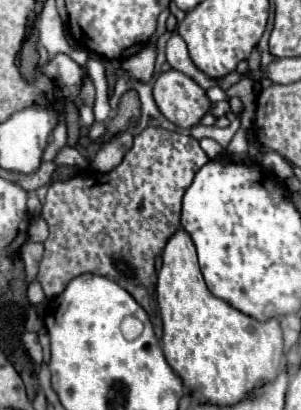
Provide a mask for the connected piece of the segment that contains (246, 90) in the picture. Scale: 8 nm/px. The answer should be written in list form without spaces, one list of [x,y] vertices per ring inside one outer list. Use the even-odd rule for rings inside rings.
[[[241,79],[241,83],[233,85],[229,91],[227,91],[227,97],[239,97],[243,101],[243,113],[249,113],[249,115],[243,115],[241,113],[241,123],[243,119],[249,121],[251,117],[255,119],[255,95],[253,95],[253,83],[249,83],[249,79]]]

